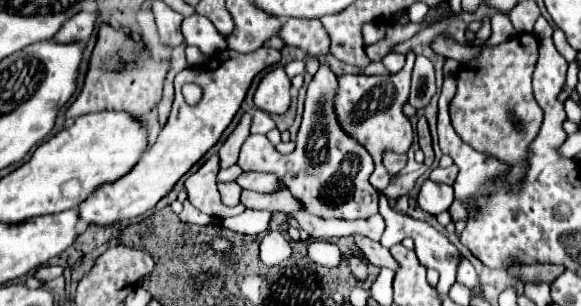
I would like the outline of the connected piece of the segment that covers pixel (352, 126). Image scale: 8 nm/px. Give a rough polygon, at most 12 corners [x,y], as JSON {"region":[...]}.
{"region":[[415,54],[393,76],[337,76],[341,128],[371,154],[387,188],[385,150],[413,142],[403,104]]}

